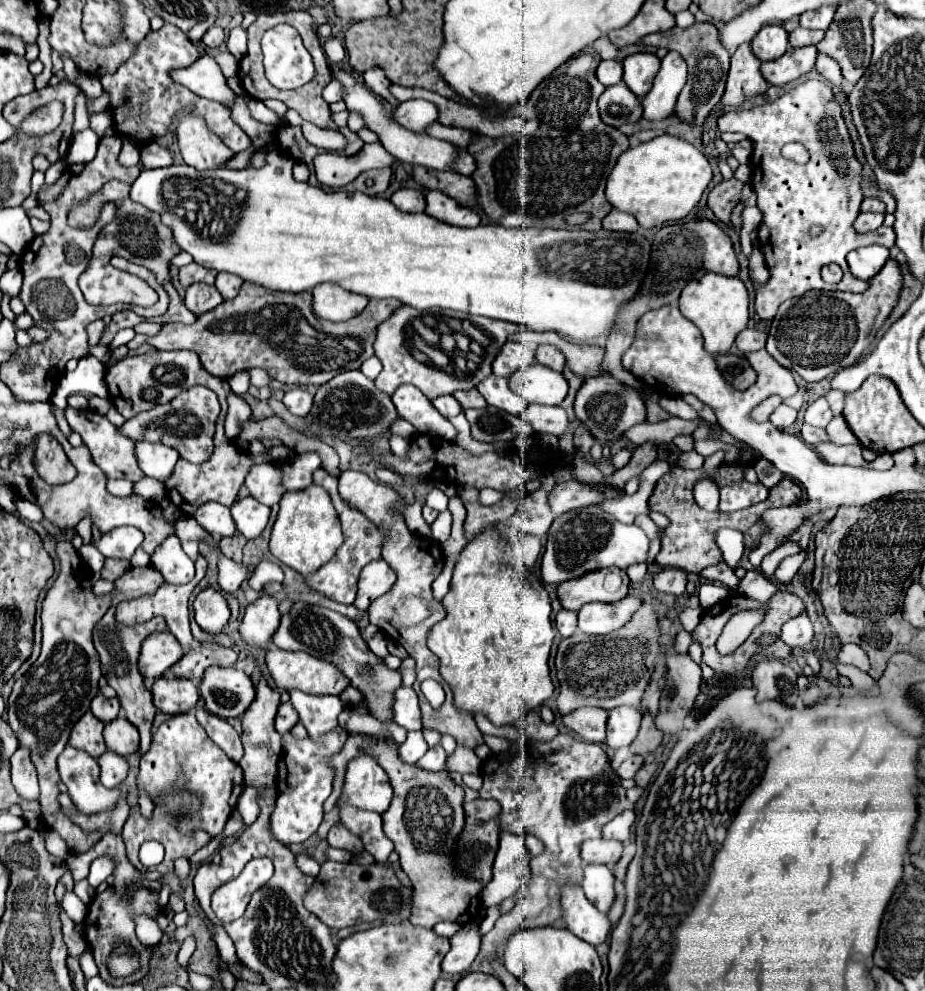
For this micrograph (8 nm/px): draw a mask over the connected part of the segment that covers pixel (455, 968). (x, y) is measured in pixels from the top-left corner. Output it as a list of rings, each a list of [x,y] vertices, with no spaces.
[[[467,925],[467,929],[453,935],[451,937],[451,949],[441,963],[443,973],[445,975],[447,973],[459,975],[459,973],[463,973],[461,969],[469,969],[469,965],[473,963],[473,959],[479,953],[479,945],[481,945],[481,937],[473,925]]]

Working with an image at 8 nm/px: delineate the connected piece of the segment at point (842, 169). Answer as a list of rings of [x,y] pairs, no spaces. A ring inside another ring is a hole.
[[[807,81],[791,91],[787,91],[783,97],[779,97],[773,103],[763,103],[751,109],[735,109],[729,113],[723,113],[719,117],[719,131],[737,131],[747,135],[753,141],[753,155],[751,155],[751,183],[757,193],[757,207],[763,213],[763,221],[759,225],[759,249],[765,257],[765,263],[771,271],[771,279],[765,287],[757,289],[755,299],[755,311],[761,319],[773,319],[779,305],[791,297],[797,297],[809,289],[833,289],[833,291],[849,291],[849,293],[863,293],[869,283],[861,281],[851,275],[847,267],[846,256],[850,251],[865,245],[883,245],[893,247],[895,245],[895,231],[892,227],[882,225],[873,233],[855,233],[853,221],[859,213],[861,205],[861,185],[859,185],[859,173],[861,165],[855,159],[853,143],[847,133],[845,121],[841,117],[841,107],[837,105],[833,91],[823,81]],[[789,141],[801,141],[809,153],[811,159],[805,165],[797,165],[793,161],[787,161],[781,155],[781,147]],[[813,223],[821,223],[825,231],[819,237],[809,237],[809,227]],[[827,263],[839,263],[843,269],[843,279],[835,285],[829,285],[821,279],[821,267]]]

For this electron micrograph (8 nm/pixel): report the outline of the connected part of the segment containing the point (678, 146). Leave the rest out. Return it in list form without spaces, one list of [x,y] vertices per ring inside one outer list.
[[[661,135],[627,149],[617,159],[607,179],[605,197],[615,209],[635,215],[643,229],[653,229],[669,221],[685,219],[699,203],[711,177],[711,165],[699,149],[679,137]]]

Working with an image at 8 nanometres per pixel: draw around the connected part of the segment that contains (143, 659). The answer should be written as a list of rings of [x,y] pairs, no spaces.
[[[169,631],[153,633],[141,645],[141,653],[139,653],[139,673],[143,677],[159,679],[181,657],[183,657],[181,645],[177,643],[177,639]]]

